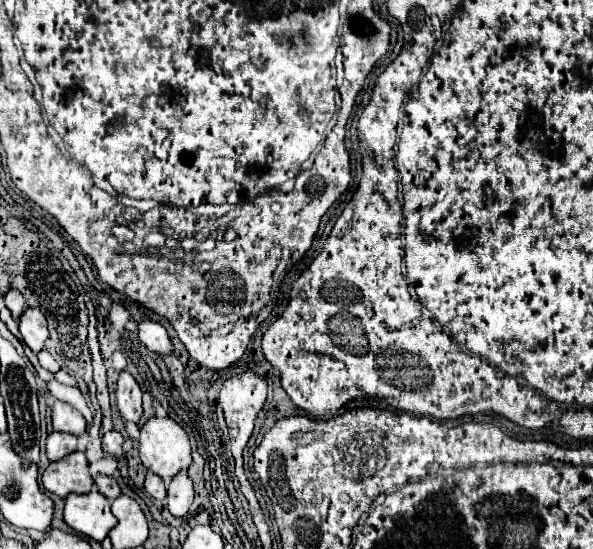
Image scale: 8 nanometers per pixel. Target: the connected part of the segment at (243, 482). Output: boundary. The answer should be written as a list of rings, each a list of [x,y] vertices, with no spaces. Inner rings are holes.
[[[246,371],[246,373],[240,373],[240,375],[234,375],[234,377],[226,379],[224,387],[220,389],[220,405],[224,409],[224,419],[226,419],[226,425],[228,425],[228,431],[230,431],[230,449],[232,449],[232,457],[234,457],[234,469],[236,469],[234,479],[240,481],[240,493],[244,493],[244,497],[248,497],[248,505],[252,505],[252,509],[256,509],[258,499],[254,497],[253,487],[248,483],[248,477],[246,477],[245,469],[242,467],[242,451],[246,447],[248,437],[252,435],[256,415],[266,401],[266,391],[268,391],[266,379],[256,375],[254,371]]]

